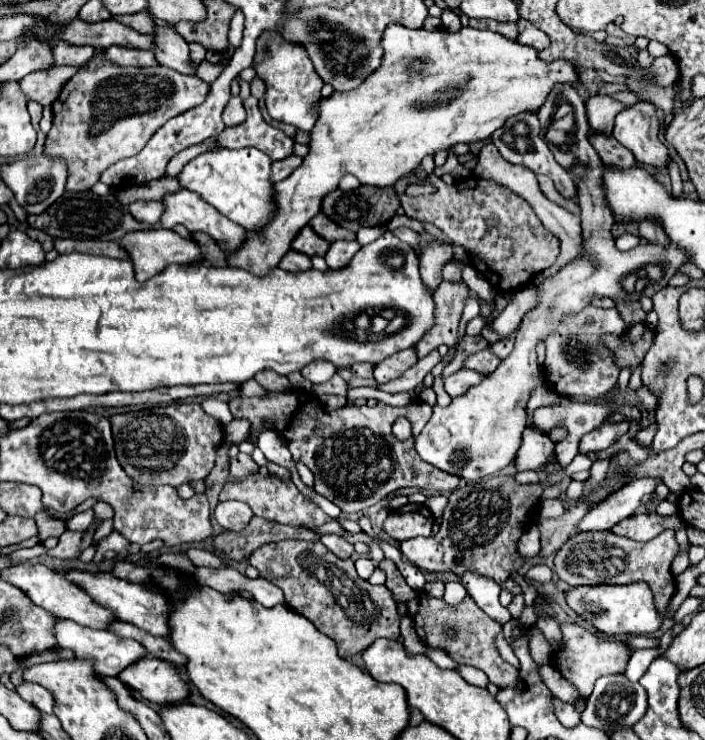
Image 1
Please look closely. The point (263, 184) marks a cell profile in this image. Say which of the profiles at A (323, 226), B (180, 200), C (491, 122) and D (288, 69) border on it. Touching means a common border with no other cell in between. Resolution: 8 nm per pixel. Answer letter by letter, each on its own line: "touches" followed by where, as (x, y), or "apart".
A: apart
B: touches (216, 209)
C: touches (274, 216)
D: apart

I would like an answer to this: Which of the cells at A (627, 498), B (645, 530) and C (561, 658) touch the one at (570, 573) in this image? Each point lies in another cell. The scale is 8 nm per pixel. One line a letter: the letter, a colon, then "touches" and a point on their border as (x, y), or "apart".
A: touches (592, 531)
B: touches (641, 541)
C: apart

